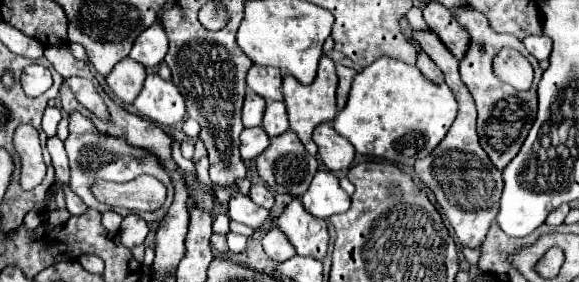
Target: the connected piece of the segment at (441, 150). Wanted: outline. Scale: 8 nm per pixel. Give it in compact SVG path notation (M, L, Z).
M421 31L421 33L413 33L413 35L419 41L421 49L439 65L439 69L445 75L445 83L449 85L449 89L453 91L453 95L459 103L459 113L457 113L457 119L453 121L449 133L435 147L433 153L429 153L425 159L419 159L415 163L415 171L421 179L421 183L435 193L437 203L443 209L443 213L447 215L461 245L463 247L479 247L485 241L485 235L499 211L499 197L503 191L501 171L491 163L491 159L479 145L479 137L477 137L477 129L475 129L477 111L475 111L475 103L473 103L469 89L465 87L465 83L461 83L459 61L447 51L447 47L443 47L443 43L439 41L439 37L433 31Z

